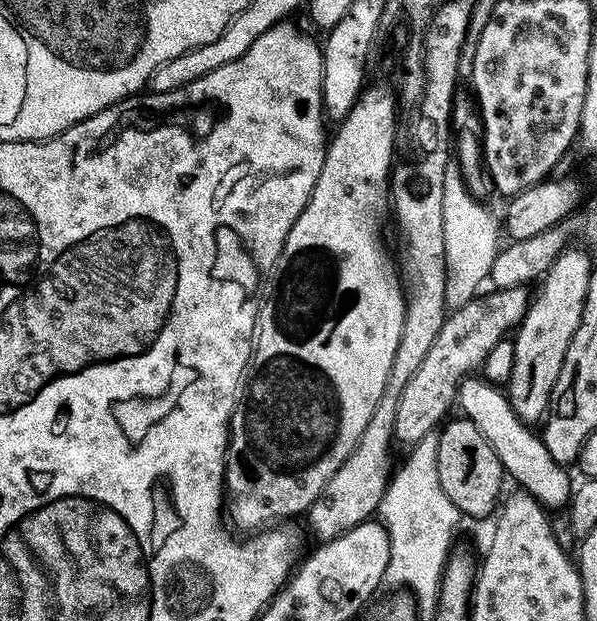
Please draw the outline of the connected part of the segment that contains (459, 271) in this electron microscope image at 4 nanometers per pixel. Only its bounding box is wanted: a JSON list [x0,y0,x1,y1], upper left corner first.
[443,160,502,311]

